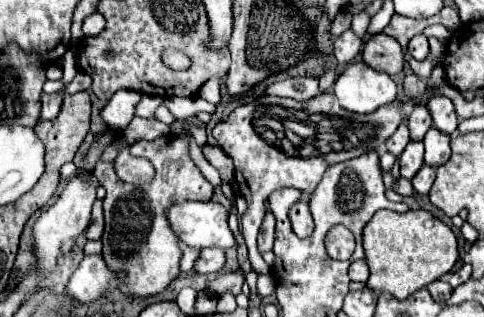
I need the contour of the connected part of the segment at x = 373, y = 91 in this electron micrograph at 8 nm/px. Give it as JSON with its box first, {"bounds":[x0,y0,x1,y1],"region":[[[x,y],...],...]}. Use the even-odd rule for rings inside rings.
{"bounds":[334,61,396,115],"region":[[[354,61],[336,79],[334,95],[342,109],[364,115],[392,103],[396,99],[396,83],[386,73],[370,69],[364,61]]]}

